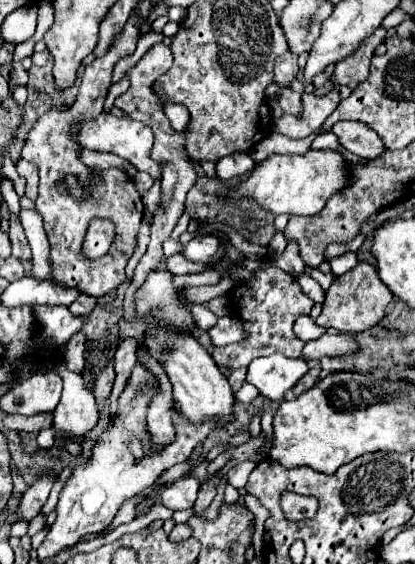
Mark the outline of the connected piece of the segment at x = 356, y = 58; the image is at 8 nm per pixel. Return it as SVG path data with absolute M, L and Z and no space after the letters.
M379 26L369 38L365 38L361 42L361 46L353 54L349 54L341 62L337 62L335 72L333 72L335 84L339 84L339 86L347 84L349 88L355 88L357 84L361 84L367 78L369 62L371 62L371 56L375 52L375 48L379 44L383 44L385 38L387 38L387 28Z

